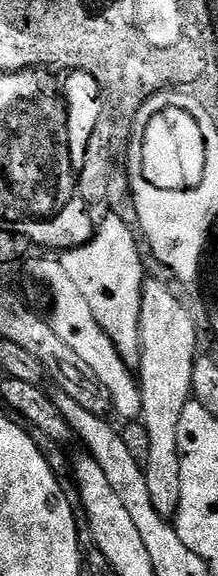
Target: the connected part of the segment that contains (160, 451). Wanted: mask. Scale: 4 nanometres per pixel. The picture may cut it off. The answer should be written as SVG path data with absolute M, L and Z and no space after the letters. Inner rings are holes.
M147 279L140 297L140 363L137 380L141 393L141 422L149 432L149 461L143 464L145 485L149 485L149 497L163 519L174 520L181 505L181 461L177 449L177 425L181 425L181 413L185 405L192 402L193 365L197 358L195 346L199 343L200 332L185 308L170 293L168 285Z

